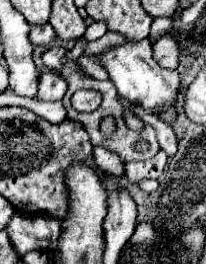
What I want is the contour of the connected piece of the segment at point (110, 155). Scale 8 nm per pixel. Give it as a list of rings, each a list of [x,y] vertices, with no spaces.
[[[93,146],[93,156],[95,156],[95,166],[99,174],[109,172],[113,176],[125,176],[125,162],[119,158],[119,154],[103,146]]]

